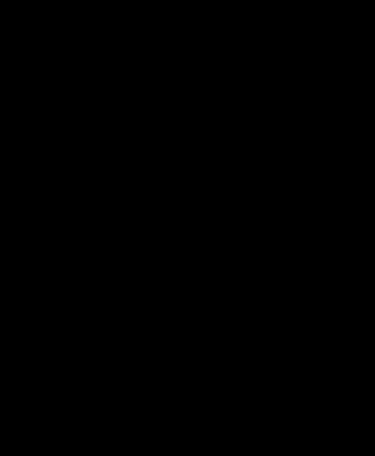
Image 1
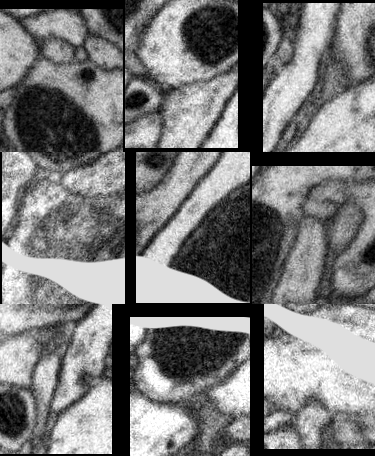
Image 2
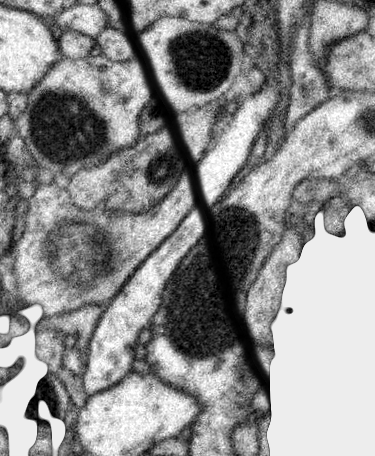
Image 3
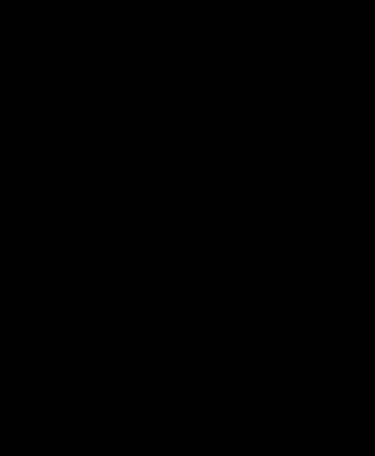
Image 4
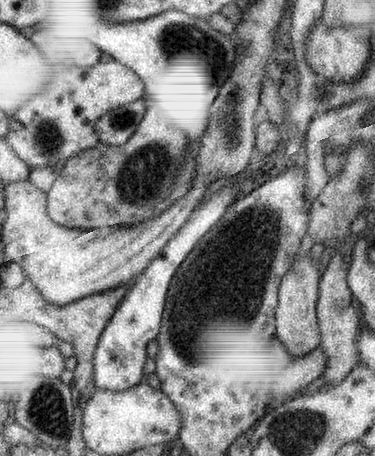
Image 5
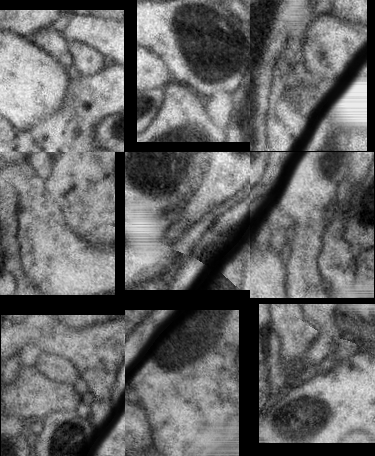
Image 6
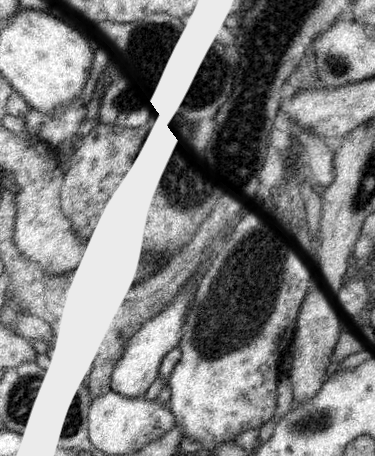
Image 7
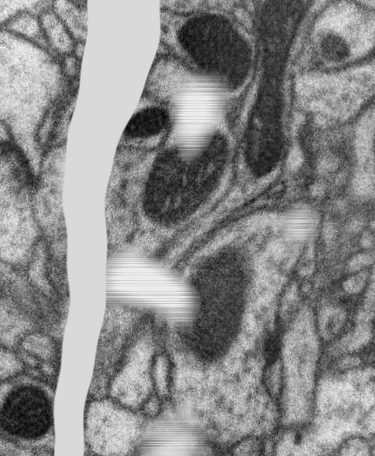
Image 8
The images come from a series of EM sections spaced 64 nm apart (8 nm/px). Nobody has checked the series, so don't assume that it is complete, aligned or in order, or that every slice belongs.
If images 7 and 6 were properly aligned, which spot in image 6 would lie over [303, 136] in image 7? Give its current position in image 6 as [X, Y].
[295, 124]

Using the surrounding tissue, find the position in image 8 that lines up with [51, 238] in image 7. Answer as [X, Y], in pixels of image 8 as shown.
[29, 251]

